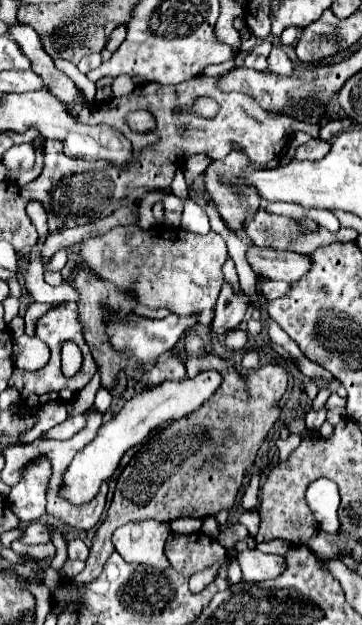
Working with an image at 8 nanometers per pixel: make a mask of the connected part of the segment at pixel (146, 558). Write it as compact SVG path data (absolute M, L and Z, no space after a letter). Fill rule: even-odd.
M148 519L130 522L116 529L112 543L128 563L142 563L152 569L166 569L168 557L164 557L164 541L168 535L170 525L166 533L166 523Z

